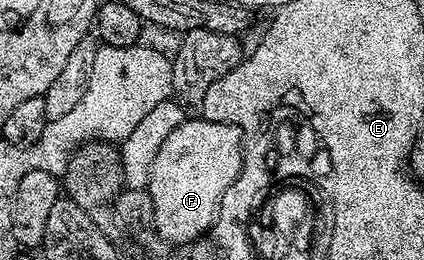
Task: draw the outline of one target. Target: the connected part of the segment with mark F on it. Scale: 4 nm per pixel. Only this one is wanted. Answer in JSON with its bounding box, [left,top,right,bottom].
[147,116,243,244]

